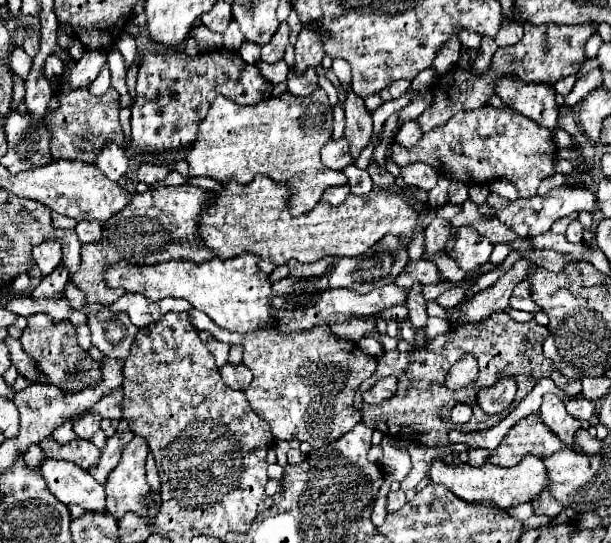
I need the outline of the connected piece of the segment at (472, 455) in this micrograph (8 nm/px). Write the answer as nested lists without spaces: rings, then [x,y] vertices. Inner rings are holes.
[[[468,448],[468,462],[472,466],[480,466],[482,462],[486,462],[486,456],[488,456],[488,450],[482,450],[482,448]]]

